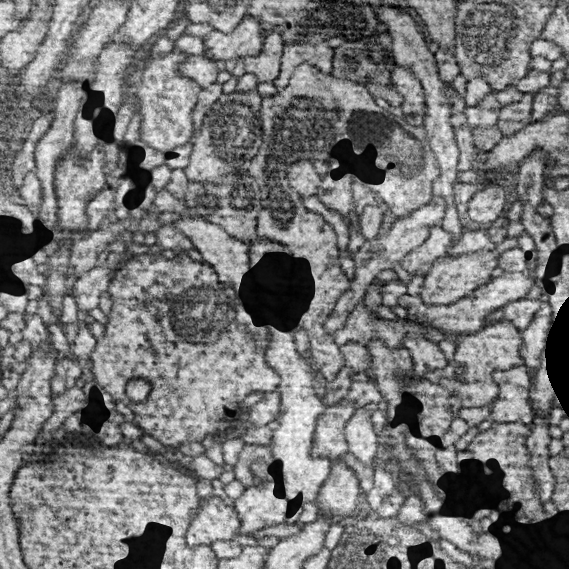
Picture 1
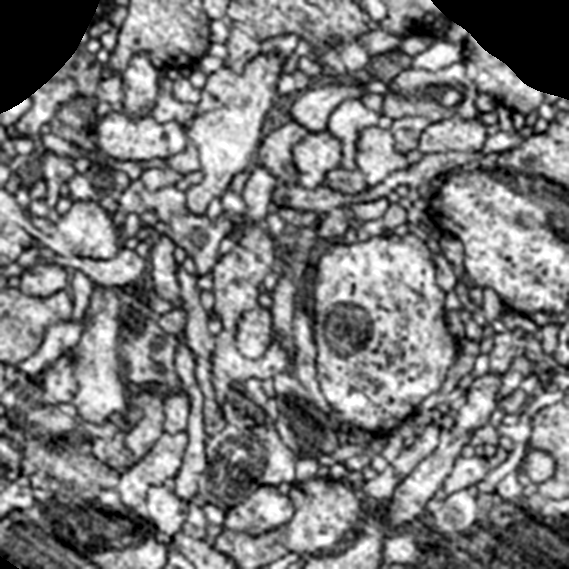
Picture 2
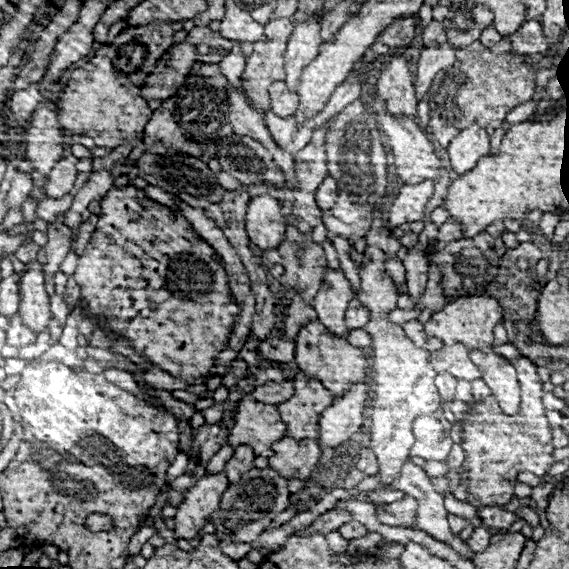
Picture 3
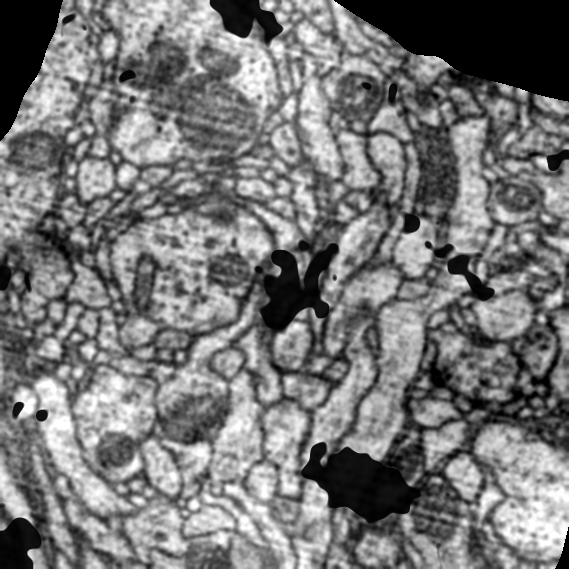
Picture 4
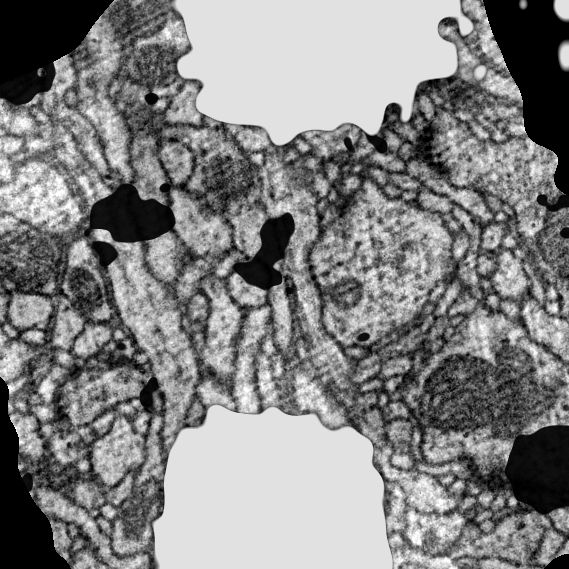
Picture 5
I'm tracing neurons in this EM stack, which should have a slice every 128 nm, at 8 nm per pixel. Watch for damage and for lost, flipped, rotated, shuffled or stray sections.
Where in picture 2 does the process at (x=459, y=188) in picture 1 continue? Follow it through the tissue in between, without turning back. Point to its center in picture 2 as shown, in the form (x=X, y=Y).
(x=21, y=321)

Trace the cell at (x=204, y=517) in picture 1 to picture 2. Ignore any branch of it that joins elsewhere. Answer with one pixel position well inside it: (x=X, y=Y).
(x=468, y=137)

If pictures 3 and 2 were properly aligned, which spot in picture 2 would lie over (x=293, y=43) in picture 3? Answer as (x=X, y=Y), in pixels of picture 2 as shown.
(x=134, y=461)

